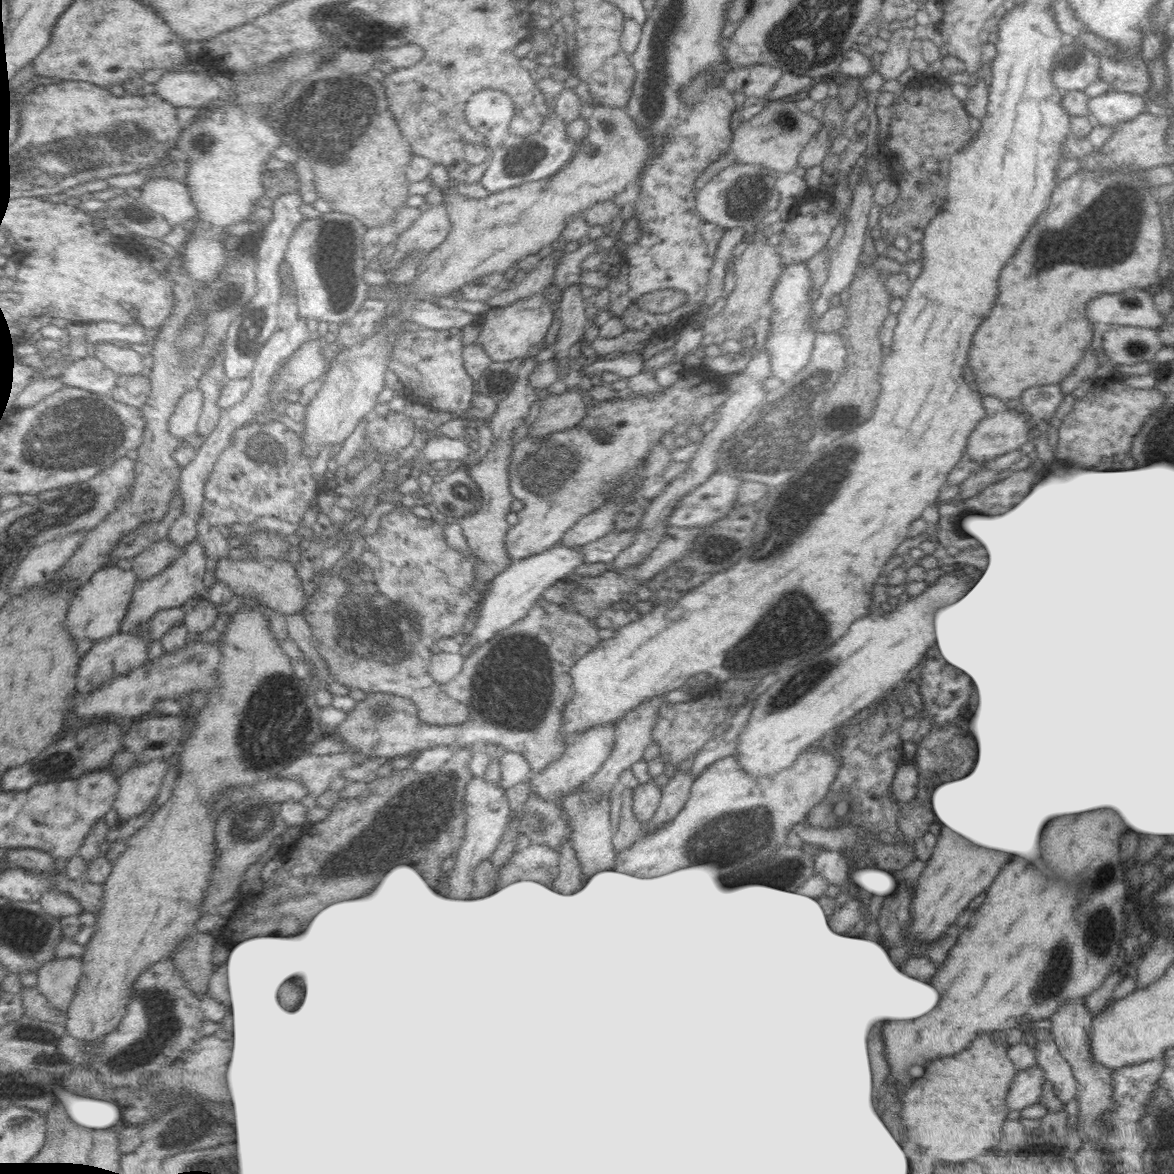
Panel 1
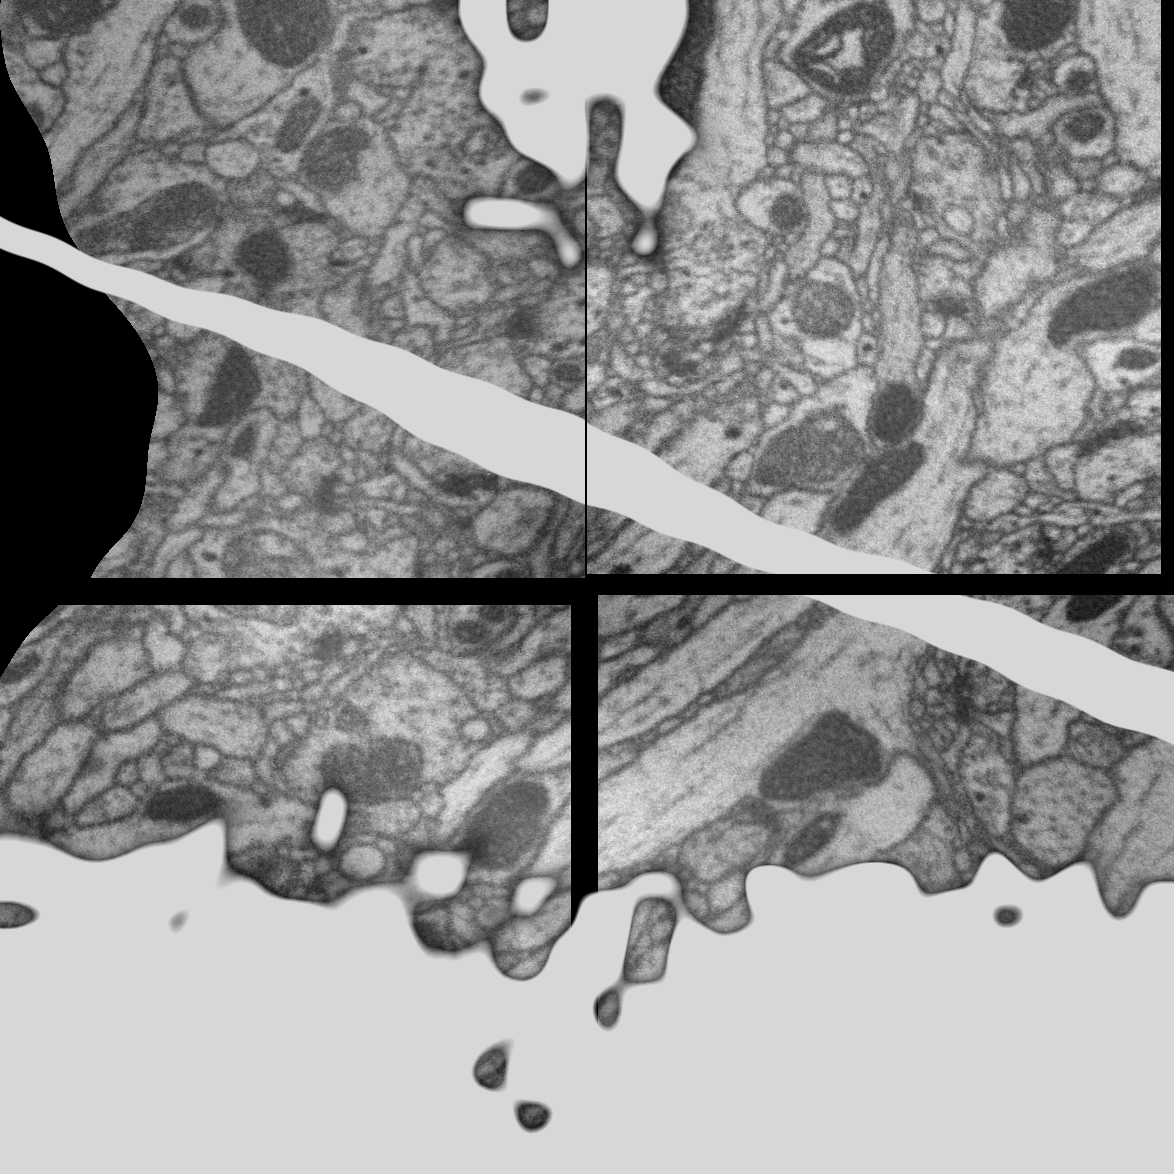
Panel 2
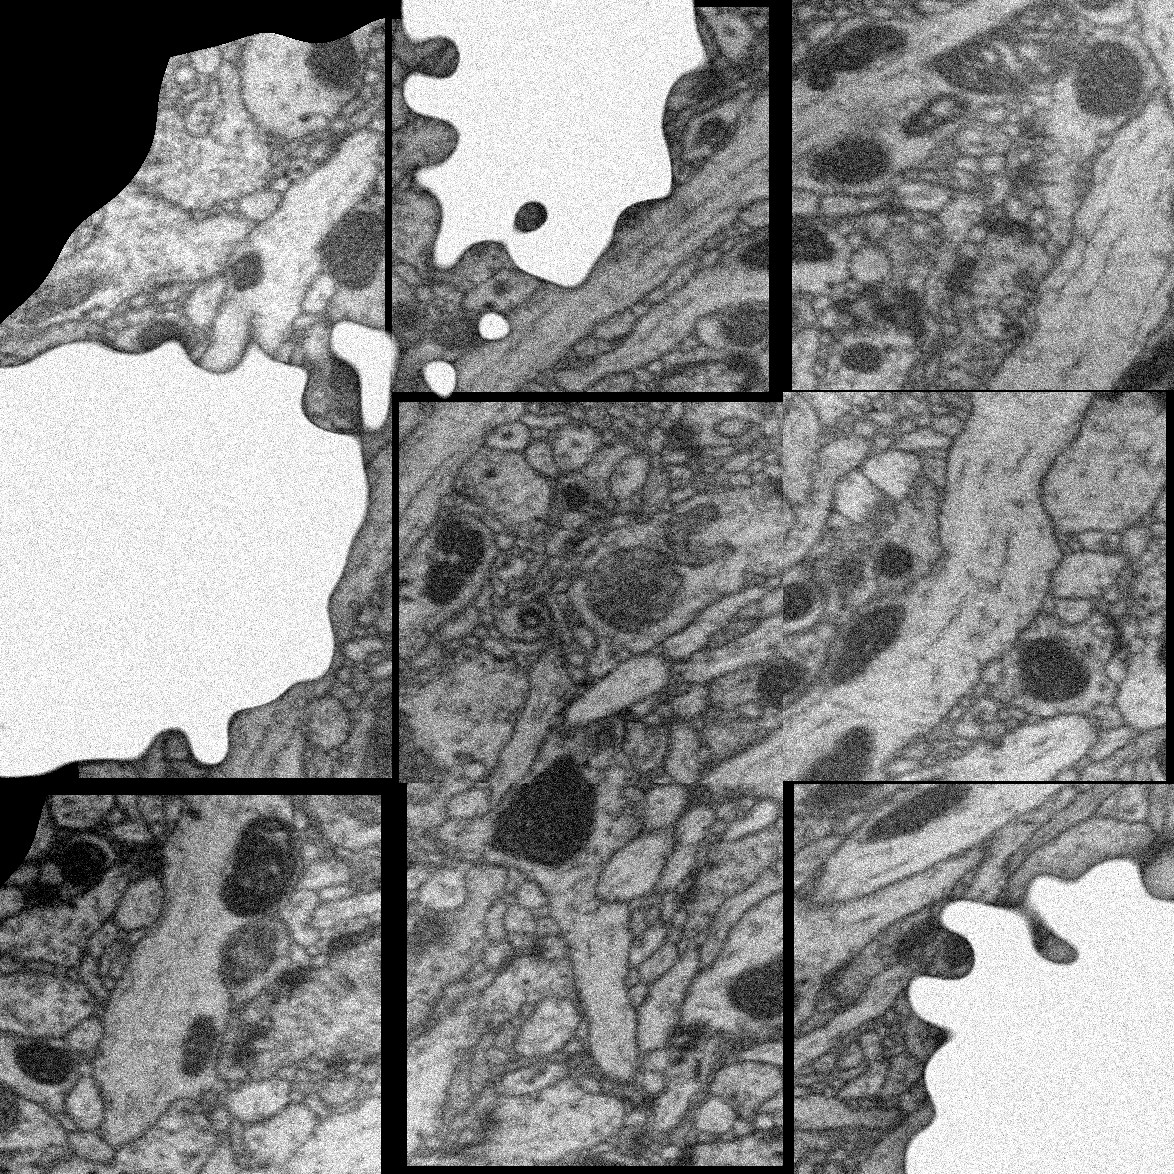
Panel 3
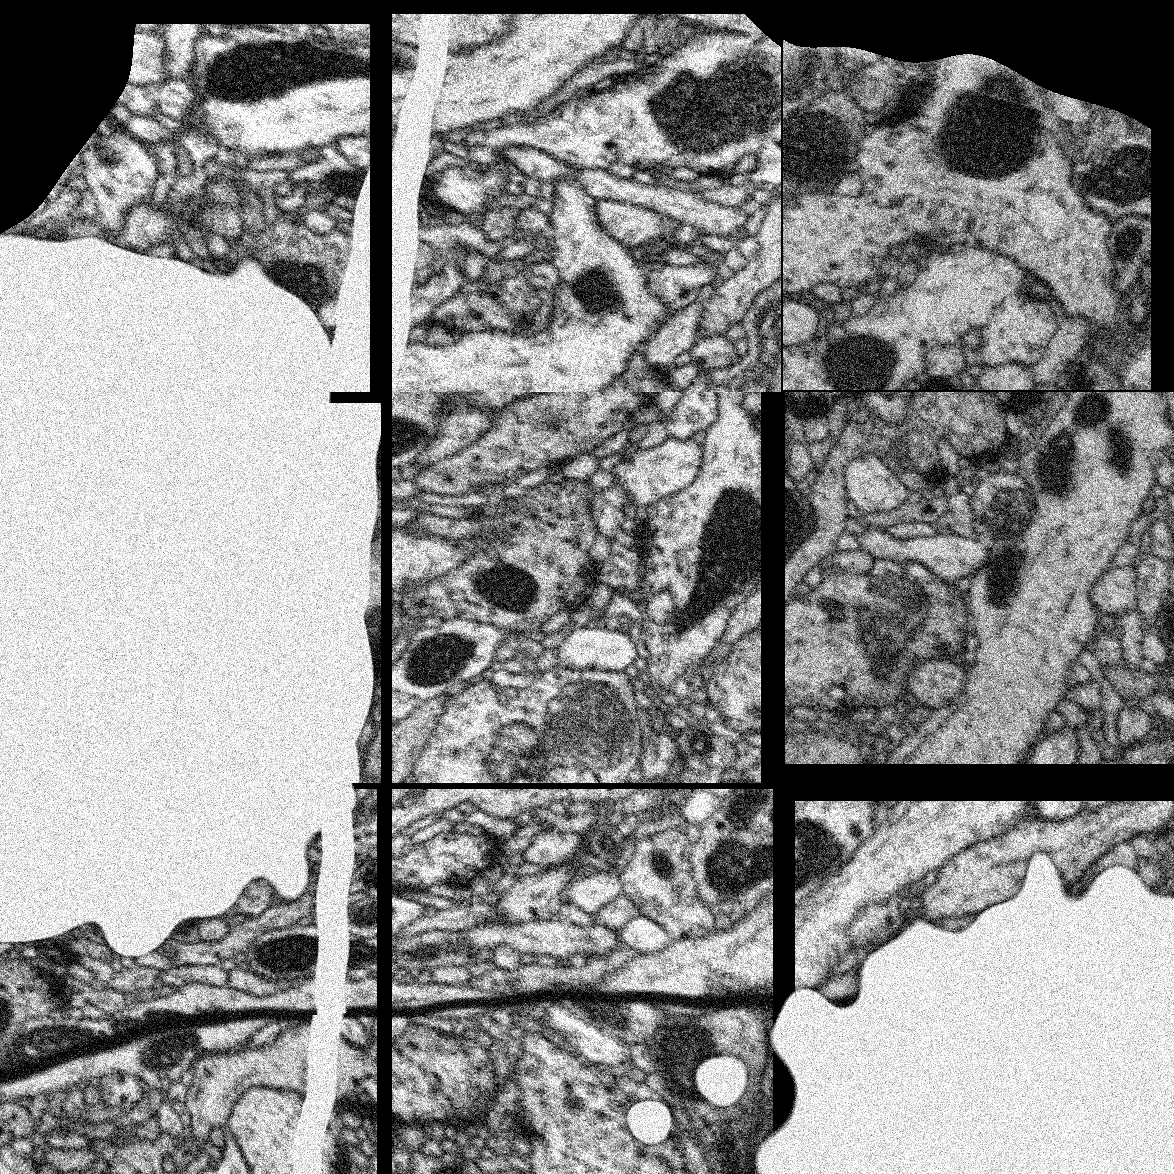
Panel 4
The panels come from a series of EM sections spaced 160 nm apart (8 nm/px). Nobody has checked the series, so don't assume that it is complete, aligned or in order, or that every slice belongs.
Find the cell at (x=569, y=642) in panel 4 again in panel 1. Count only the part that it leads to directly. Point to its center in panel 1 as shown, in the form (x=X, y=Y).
(x=514, y=592)

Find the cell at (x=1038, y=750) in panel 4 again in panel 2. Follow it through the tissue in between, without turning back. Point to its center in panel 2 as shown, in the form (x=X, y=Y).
(x=108, y=754)

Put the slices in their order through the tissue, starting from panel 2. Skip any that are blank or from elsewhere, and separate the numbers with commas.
2, 1, 3, 4

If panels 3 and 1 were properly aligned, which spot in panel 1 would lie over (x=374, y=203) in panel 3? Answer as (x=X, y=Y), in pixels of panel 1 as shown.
(x=349, y=78)

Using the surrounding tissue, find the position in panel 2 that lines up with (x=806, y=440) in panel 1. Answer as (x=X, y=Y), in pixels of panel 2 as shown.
(x=845, y=457)

